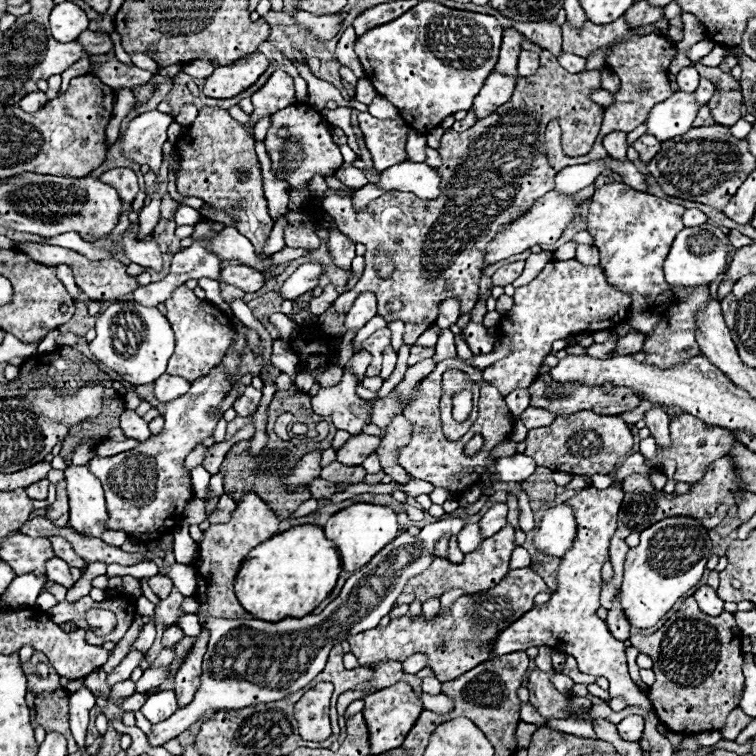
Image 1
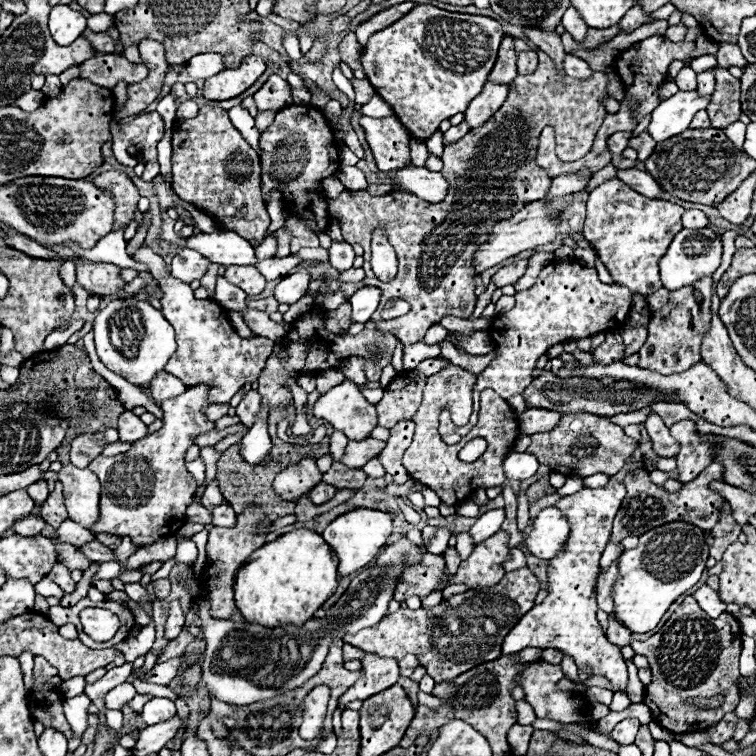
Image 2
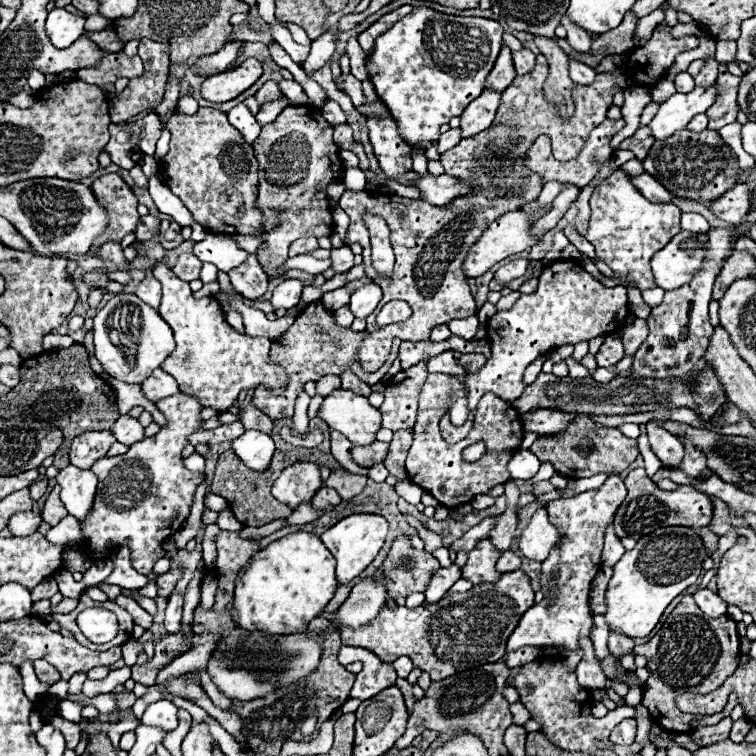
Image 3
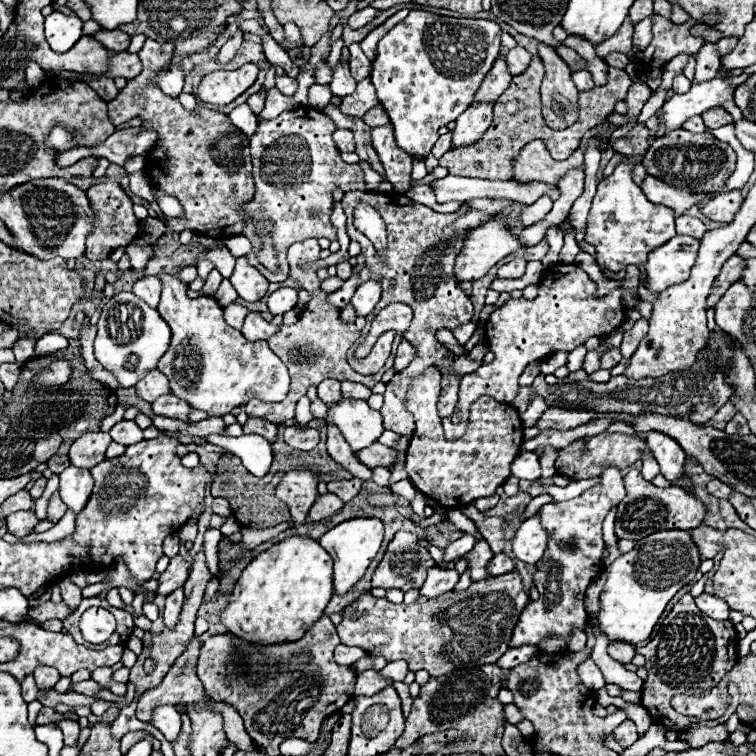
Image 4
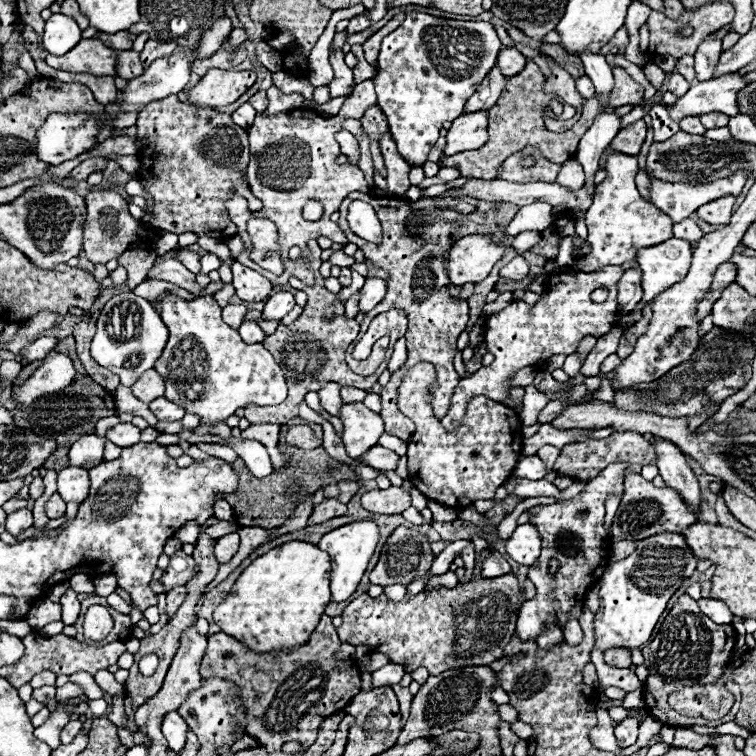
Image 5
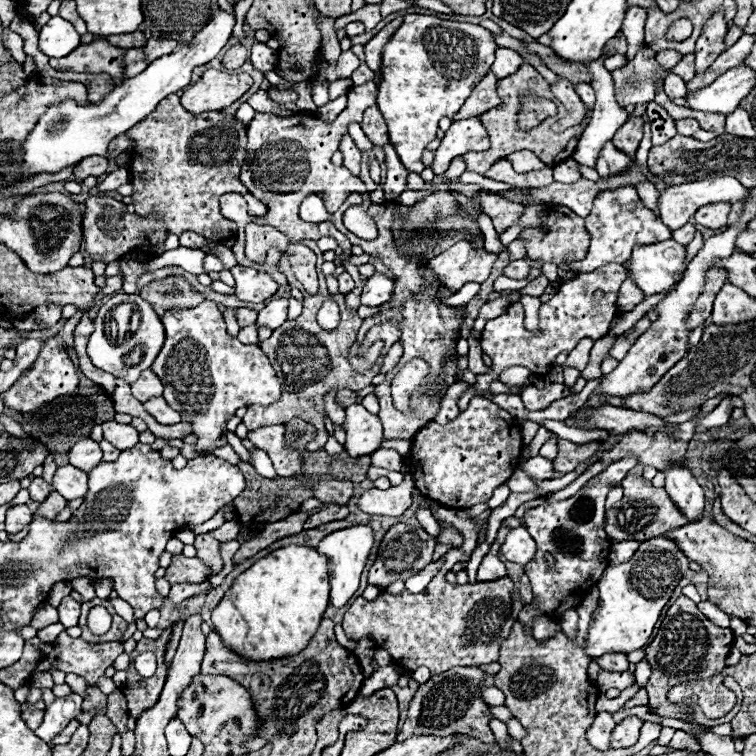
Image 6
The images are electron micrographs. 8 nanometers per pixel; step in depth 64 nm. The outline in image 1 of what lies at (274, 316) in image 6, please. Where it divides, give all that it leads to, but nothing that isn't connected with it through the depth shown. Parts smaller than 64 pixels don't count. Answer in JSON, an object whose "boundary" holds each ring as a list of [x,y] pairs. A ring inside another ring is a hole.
{"boundary":[[[302,264],[280,288],[280,296],[284,300],[296,300],[298,296],[306,294],[308,290],[312,290],[318,284],[318,278],[322,274],[320,264]]]}

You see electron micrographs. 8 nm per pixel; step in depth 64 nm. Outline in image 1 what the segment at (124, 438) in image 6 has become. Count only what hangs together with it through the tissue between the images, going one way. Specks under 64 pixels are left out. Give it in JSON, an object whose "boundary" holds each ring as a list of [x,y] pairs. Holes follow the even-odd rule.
{"boundary":[[[126,410],[120,416],[120,428],[122,428],[122,432],[124,432],[126,438],[134,438],[134,440],[140,440],[140,442],[150,436],[148,424],[134,410]]]}

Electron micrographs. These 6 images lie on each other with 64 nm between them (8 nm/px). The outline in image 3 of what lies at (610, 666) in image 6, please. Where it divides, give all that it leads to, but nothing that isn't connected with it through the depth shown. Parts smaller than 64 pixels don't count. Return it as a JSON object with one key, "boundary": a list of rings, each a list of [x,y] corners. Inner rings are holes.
{"boundary":[[[610,632],[608,648],[610,648],[610,654],[622,658],[624,654],[630,654],[630,652],[632,652],[632,648],[634,648],[634,640],[628,638],[628,636],[622,636],[622,634],[614,634],[614,632]]]}

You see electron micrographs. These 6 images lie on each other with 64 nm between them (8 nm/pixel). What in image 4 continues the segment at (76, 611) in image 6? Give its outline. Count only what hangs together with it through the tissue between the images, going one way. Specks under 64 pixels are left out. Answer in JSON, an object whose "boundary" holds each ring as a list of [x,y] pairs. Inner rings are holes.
{"boundary":[[[68,576],[62,578],[62,580],[58,582],[58,586],[60,586],[60,592],[62,592],[62,600],[68,604],[70,614],[72,614],[72,612],[80,606],[80,600],[82,600],[82,596],[80,596],[80,588],[74,586],[74,584],[70,582]]]}

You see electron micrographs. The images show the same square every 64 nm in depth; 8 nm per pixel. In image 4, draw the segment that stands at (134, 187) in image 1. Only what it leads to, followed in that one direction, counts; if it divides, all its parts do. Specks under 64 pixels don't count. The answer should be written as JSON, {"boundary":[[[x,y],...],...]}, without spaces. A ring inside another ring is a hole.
{"boundary":[[[112,178],[108,182],[104,182],[104,184],[96,184],[96,186],[88,188],[86,196],[88,196],[90,204],[92,204],[92,212],[94,212],[96,220],[94,220],[92,232],[88,234],[84,256],[88,260],[108,260],[114,250],[128,246],[140,232],[140,222],[132,212],[134,204],[124,194],[124,190],[116,184],[116,180],[112,180]]]}

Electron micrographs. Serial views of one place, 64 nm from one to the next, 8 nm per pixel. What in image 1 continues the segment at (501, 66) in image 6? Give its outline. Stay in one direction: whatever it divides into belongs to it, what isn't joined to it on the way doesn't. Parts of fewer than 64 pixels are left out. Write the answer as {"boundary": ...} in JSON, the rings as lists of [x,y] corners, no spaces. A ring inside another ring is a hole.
{"boundary":[[[522,50],[518,56],[518,76],[532,76],[538,70],[538,54]]]}

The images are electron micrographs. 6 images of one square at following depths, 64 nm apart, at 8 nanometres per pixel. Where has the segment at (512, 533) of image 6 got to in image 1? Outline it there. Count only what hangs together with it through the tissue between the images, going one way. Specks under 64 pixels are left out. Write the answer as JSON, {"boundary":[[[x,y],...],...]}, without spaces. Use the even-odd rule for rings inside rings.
{"boundary":[[[552,506],[544,512],[540,524],[534,530],[532,544],[546,556],[564,556],[572,548],[576,538],[576,520],[570,506]]]}

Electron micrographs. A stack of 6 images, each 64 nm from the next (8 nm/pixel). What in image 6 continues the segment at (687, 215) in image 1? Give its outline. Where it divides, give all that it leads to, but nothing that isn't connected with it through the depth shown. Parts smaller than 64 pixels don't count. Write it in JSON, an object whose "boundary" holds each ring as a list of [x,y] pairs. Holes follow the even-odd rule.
{"boundary":[[[684,224],[682,228],[678,228],[674,234],[672,234],[672,238],[676,240],[676,242],[680,242],[680,244],[688,244],[692,238],[694,238],[694,226],[690,226],[690,224]]]}

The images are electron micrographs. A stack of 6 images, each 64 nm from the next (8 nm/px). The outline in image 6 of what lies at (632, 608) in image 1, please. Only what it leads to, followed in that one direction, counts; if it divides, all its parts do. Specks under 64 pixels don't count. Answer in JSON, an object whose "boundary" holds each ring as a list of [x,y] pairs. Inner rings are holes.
{"boundary":[[[658,536],[640,544],[636,554],[618,566],[608,566],[598,580],[600,602],[594,610],[592,624],[586,638],[586,656],[600,658],[608,652],[628,654],[648,644],[652,630],[660,618],[662,608],[678,586],[680,578],[688,572],[688,558],[678,550],[676,542]]]}

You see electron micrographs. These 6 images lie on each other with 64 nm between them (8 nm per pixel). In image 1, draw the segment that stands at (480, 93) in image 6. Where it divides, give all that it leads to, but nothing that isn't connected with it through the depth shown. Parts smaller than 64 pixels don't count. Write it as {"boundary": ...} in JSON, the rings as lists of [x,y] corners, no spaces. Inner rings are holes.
{"boundary":[[[512,28],[504,30],[504,40],[500,48],[500,58],[494,68],[494,72],[500,72],[504,76],[516,76],[516,64],[520,54],[520,44],[524,42],[524,36]]]}

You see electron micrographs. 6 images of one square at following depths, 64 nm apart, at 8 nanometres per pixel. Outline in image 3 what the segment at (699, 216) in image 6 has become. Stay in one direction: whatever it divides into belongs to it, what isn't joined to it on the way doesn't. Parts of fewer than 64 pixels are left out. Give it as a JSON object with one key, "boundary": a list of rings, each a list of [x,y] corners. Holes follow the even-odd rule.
{"boundary":[[[736,184],[718,200],[708,202],[708,208],[716,218],[726,220],[730,224],[738,224],[742,220],[742,216],[748,212],[748,198],[750,198],[748,186]]]}

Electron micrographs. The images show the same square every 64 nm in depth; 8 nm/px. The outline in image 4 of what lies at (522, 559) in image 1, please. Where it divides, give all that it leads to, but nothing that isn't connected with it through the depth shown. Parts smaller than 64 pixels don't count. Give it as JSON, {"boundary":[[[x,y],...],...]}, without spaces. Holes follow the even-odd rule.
{"boundary":[[[496,554],[490,564],[488,564],[488,574],[490,576],[500,576],[500,574],[508,574],[514,570],[514,562],[506,556],[506,554]]]}

